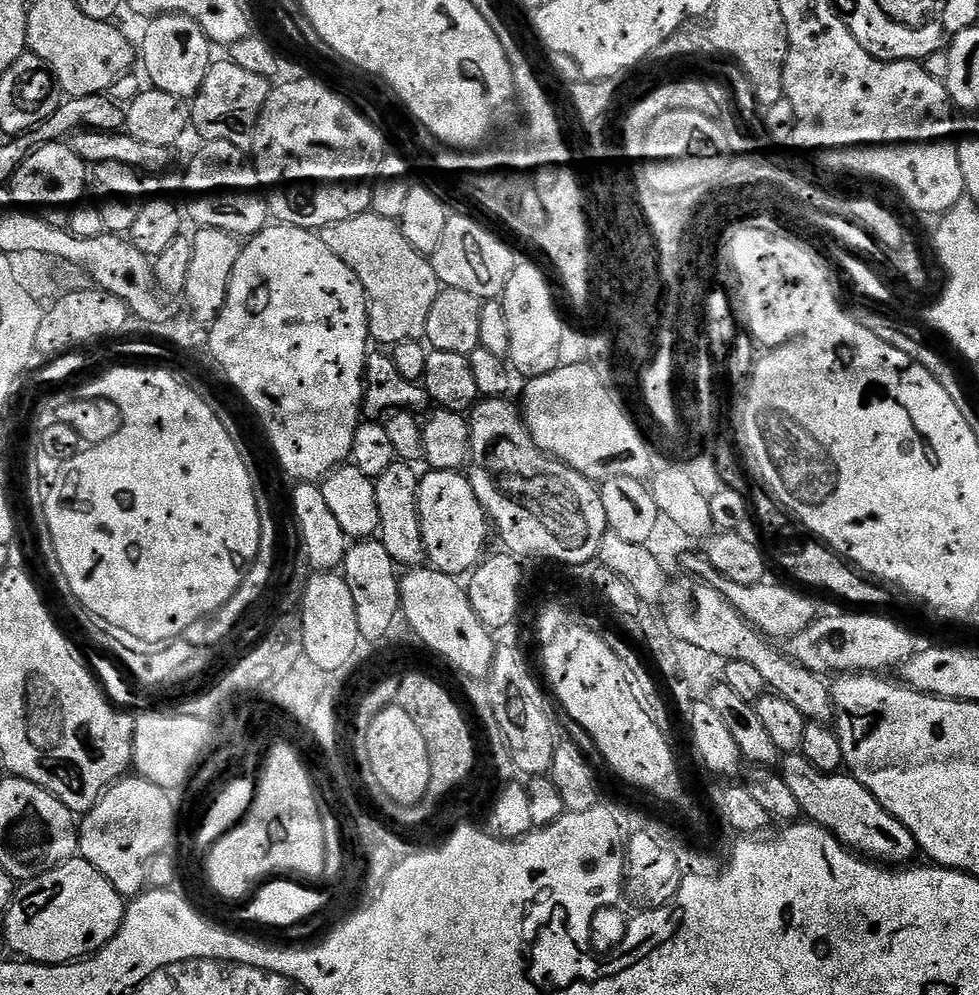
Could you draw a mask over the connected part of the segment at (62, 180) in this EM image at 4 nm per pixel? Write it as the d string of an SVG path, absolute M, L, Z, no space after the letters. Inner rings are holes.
M57 142L42 146L34 154L30 154L24 159L20 169L12 175L10 191L13 201L25 210L42 210L38 208L65 208L65 210L71 210L85 199L84 183L87 185L89 180L89 165L80 160L78 154L74 154L67 143Z

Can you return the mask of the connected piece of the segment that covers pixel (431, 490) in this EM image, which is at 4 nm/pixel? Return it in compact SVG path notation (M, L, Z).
M425 471L420 476L420 525L427 563L447 576L463 577L485 559L490 521L463 471Z

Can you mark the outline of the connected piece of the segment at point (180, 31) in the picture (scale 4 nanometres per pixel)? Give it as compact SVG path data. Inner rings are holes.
M185 16L152 18L149 22L146 42L138 48L142 64L144 60L143 75L147 83L166 94L174 94L174 98L187 101L191 101L198 94L202 82L206 82L206 74L214 62L212 51L214 45L202 30L202 26L198 26L198 22Z

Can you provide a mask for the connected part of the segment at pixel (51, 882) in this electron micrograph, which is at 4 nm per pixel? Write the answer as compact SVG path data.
M83 858L67 860L37 880L19 885L16 898L3 913L4 940L17 952L17 957L34 964L75 964L96 955L116 937L124 923L125 897L90 862Z

